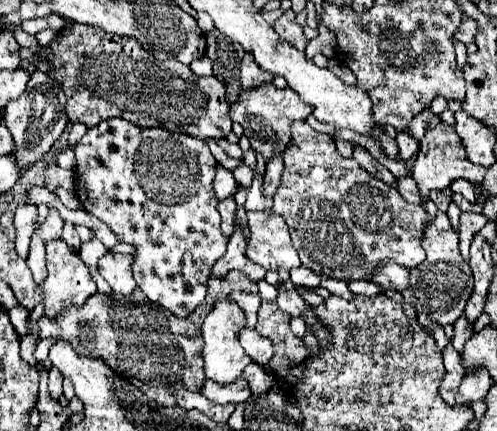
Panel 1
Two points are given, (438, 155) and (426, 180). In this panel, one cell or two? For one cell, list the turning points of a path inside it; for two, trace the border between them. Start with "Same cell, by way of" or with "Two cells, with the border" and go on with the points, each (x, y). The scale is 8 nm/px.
Same cell, by way of (430, 164)

